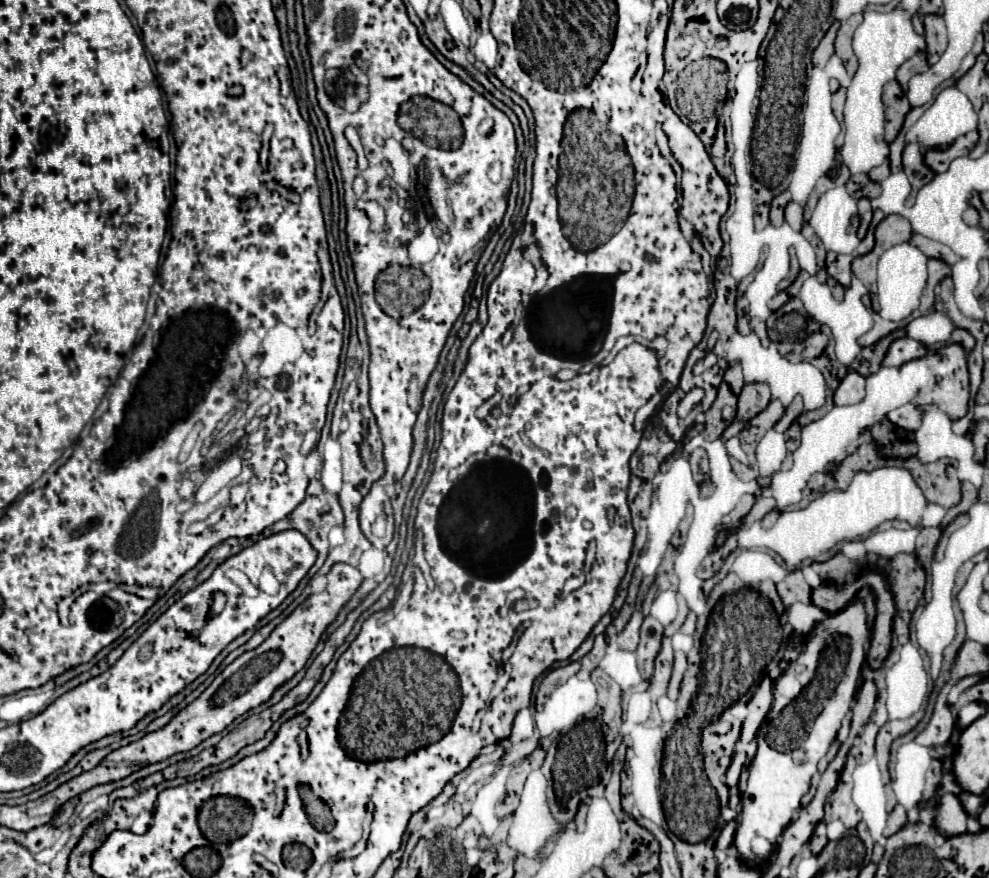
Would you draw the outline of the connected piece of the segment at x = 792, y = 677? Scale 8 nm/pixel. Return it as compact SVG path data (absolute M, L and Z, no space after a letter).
M856 600L842 612L820 622L814 628L814 636L804 642L798 660L776 680L772 708L758 730L758 752L750 768L748 786L742 794L742 814L734 838L734 846L744 862L752 856L752 838L762 836L776 842L800 808L800 800L810 788L818 762L826 756L850 710L864 662L866 640L868 626L864 602Z

